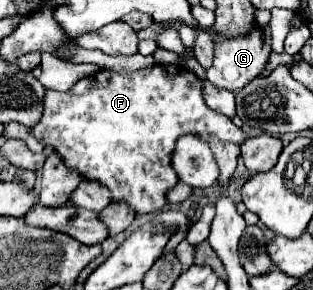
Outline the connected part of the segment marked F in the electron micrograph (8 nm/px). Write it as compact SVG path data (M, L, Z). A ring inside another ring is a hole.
M153 65L133 73L99 69L97 73L79 79L69 91L47 89L43 99L43 117L29 129L41 145L55 149L69 171L77 171L83 179L107 187L111 203L125 201L137 215L155 213L167 205L167 193L179 181L171 159L181 135L191 133L203 141L215 137L223 143L235 145L243 145L247 139L247 133L235 127L229 117L213 111L205 103L201 79L193 71L177 65Z

